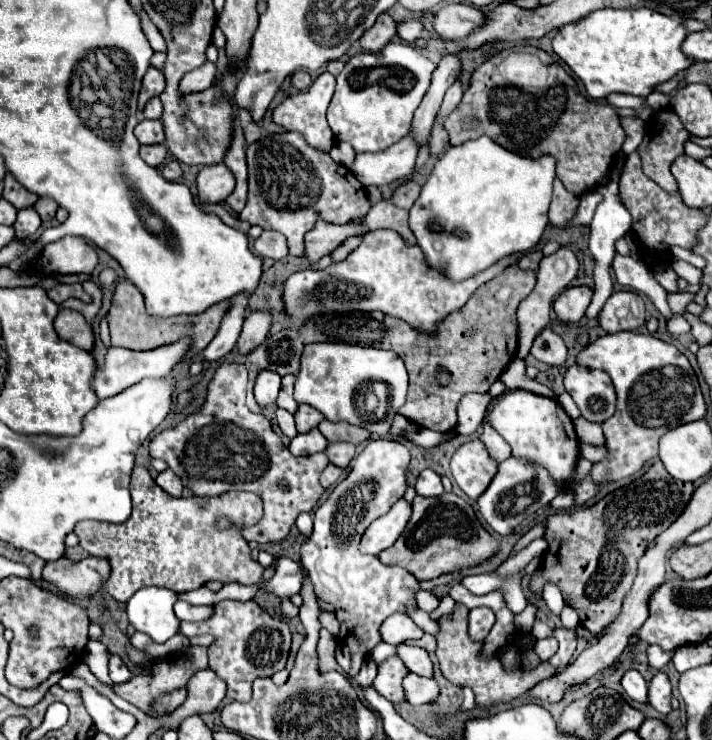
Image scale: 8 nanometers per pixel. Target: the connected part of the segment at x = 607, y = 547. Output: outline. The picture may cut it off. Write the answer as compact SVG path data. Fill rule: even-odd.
M661 460L653 462L653 466L631 484L609 492L599 502L589 508L573 508L567 512L557 512L547 518L545 540L549 544L547 554L543 554L543 572L531 578L533 594L541 594L545 582L553 582L561 588L563 596L573 602L579 612L581 626L587 628L591 634L601 634L619 614L625 594L629 592L633 578L637 574L637 560L645 554L649 542L655 540L657 534L667 530L685 510L693 496L693 484L681 482L669 476L661 464Z

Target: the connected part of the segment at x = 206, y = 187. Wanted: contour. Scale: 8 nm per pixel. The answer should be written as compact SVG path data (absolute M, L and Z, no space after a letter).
M225 164L203 166L197 174L197 190L201 204L223 202L235 188L233 172Z

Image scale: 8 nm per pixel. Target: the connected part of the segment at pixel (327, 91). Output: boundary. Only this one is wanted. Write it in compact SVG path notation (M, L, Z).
M323 72L321 76L315 78L315 82L305 90L305 92L297 92L295 96L289 96L285 98L275 110L273 110L273 122L283 126L285 130L295 130L295 132L301 132L307 142L319 150L331 150L331 146L335 144L335 136L327 124L327 106L333 98L333 92L335 92L335 76L329 74L329 72Z

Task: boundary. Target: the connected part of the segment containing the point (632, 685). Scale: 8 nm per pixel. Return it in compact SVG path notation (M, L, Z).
M629 670L623 680L621 680L621 686L623 690L627 692L627 696L635 702L641 702L641 704L647 704L647 682L643 680L643 676L637 672L637 670Z

